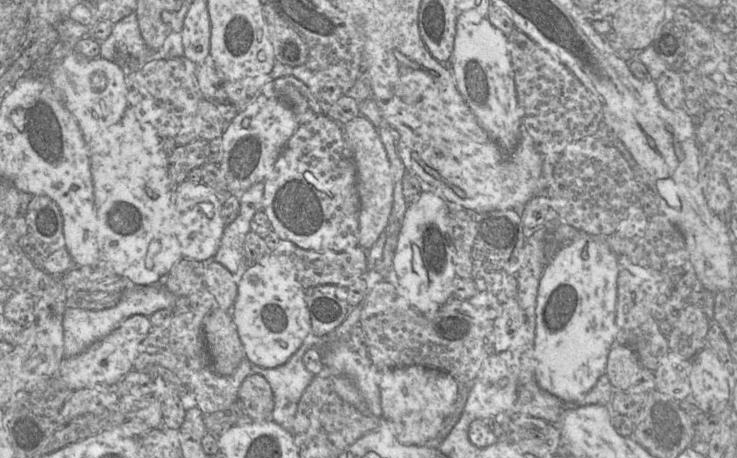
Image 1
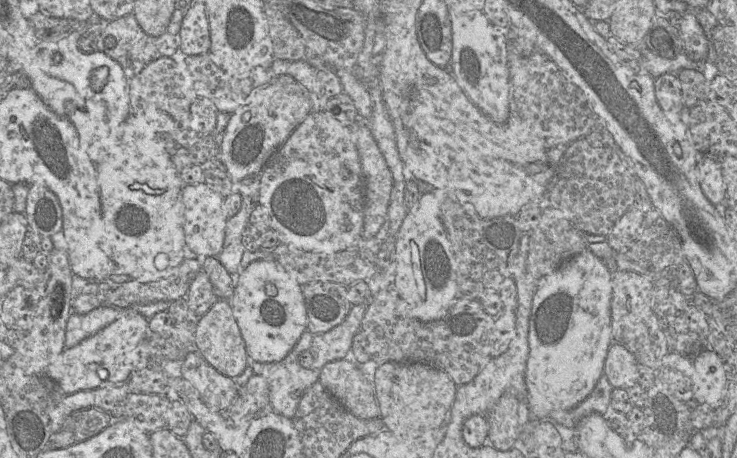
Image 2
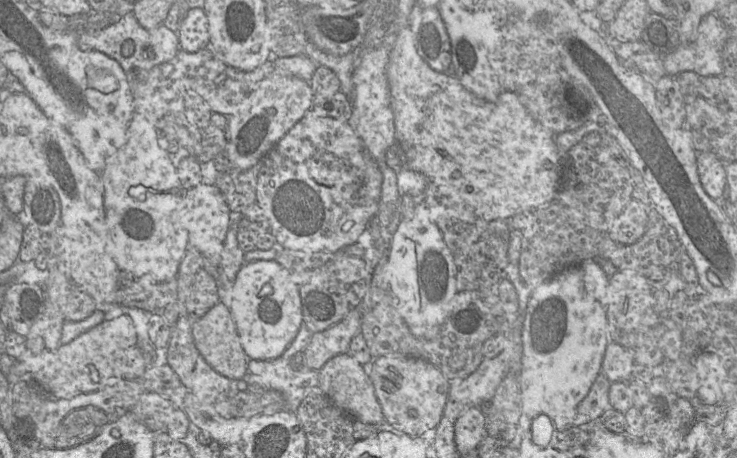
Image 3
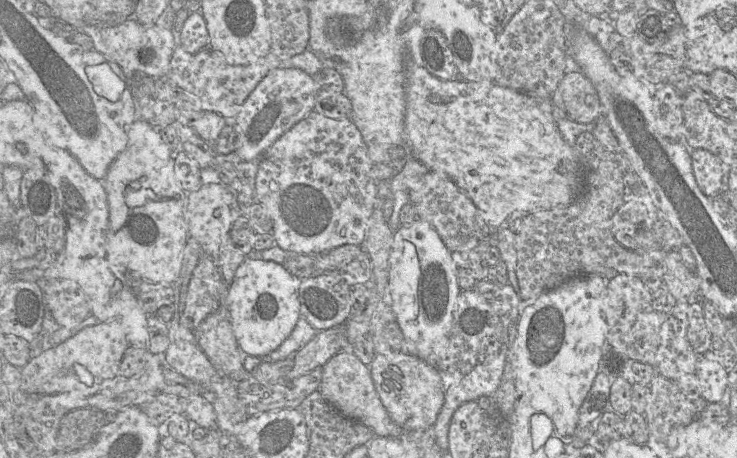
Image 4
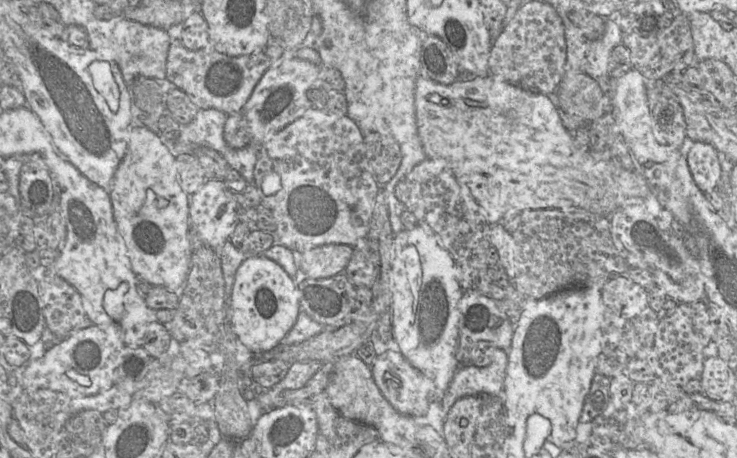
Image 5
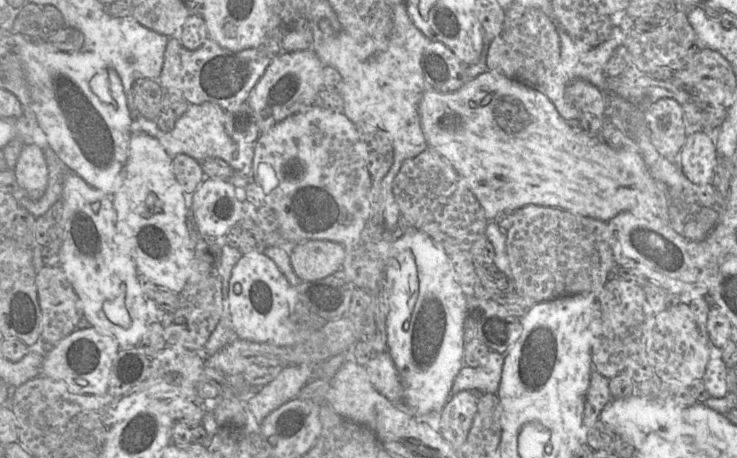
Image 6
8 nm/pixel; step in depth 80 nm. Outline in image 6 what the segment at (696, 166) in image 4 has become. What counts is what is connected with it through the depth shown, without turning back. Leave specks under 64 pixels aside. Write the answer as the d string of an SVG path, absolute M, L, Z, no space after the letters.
M707 131L694 132L686 137L680 151L681 170L695 185L713 184L717 167L715 138Z

